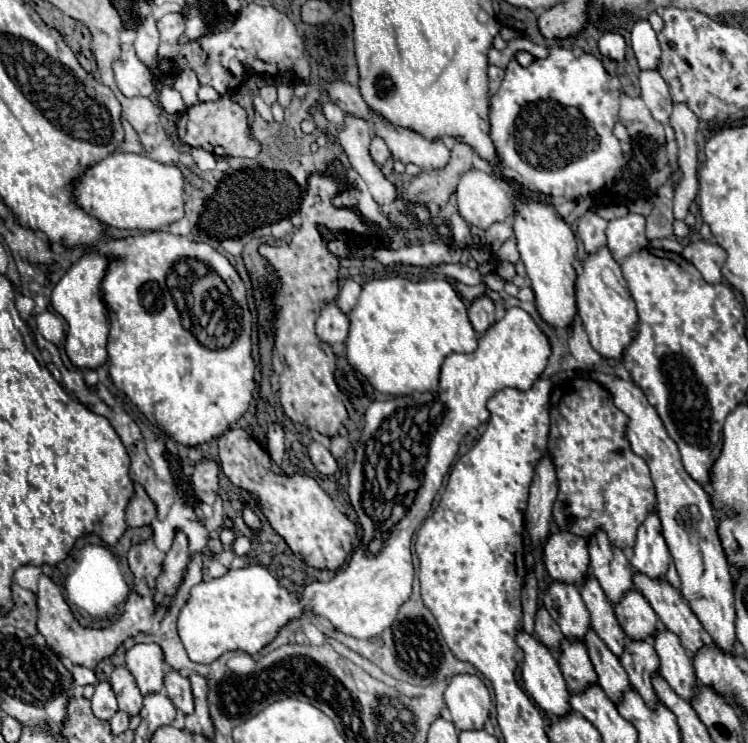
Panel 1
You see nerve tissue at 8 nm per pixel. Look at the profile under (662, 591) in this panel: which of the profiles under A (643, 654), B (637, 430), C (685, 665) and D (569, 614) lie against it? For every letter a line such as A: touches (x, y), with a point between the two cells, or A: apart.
A: apart
B: touches (692, 611)
C: touches (678, 639)
D: apart

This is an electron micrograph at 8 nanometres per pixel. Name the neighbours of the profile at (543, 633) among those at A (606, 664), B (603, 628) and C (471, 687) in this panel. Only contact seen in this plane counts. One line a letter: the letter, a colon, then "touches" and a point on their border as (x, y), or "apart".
A: apart
B: apart
C: apart

